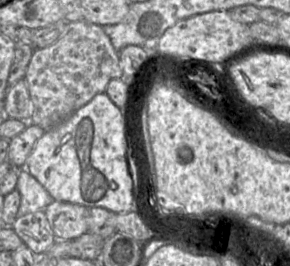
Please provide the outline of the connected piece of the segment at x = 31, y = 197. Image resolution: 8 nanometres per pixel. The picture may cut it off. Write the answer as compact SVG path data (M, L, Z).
M26 168L18 170L16 189L20 193L21 202L17 217L33 213L45 208L54 201L49 192L27 171Z

